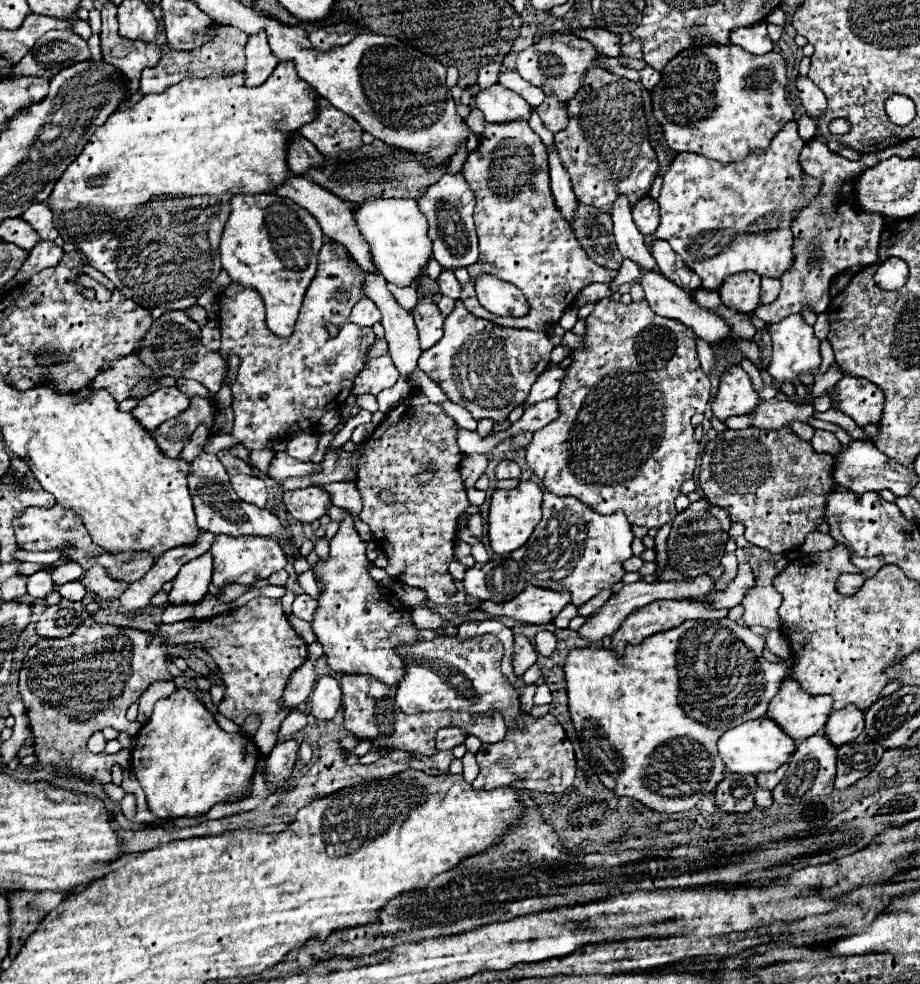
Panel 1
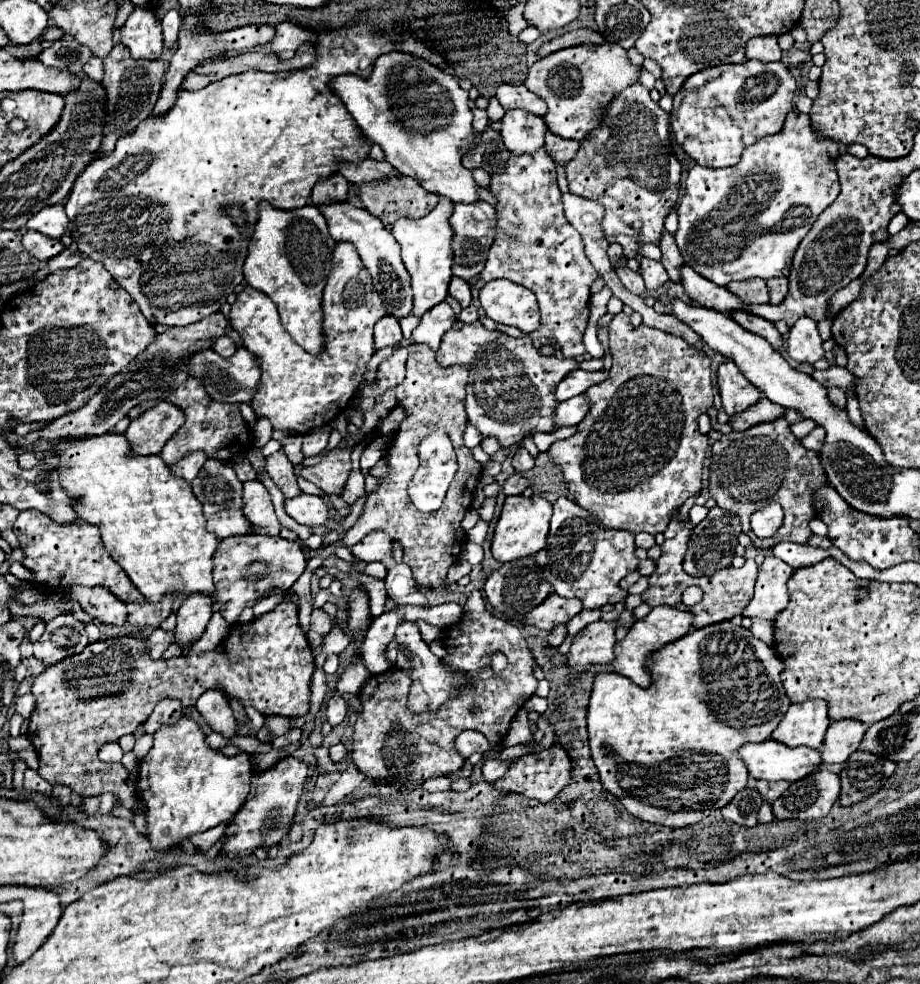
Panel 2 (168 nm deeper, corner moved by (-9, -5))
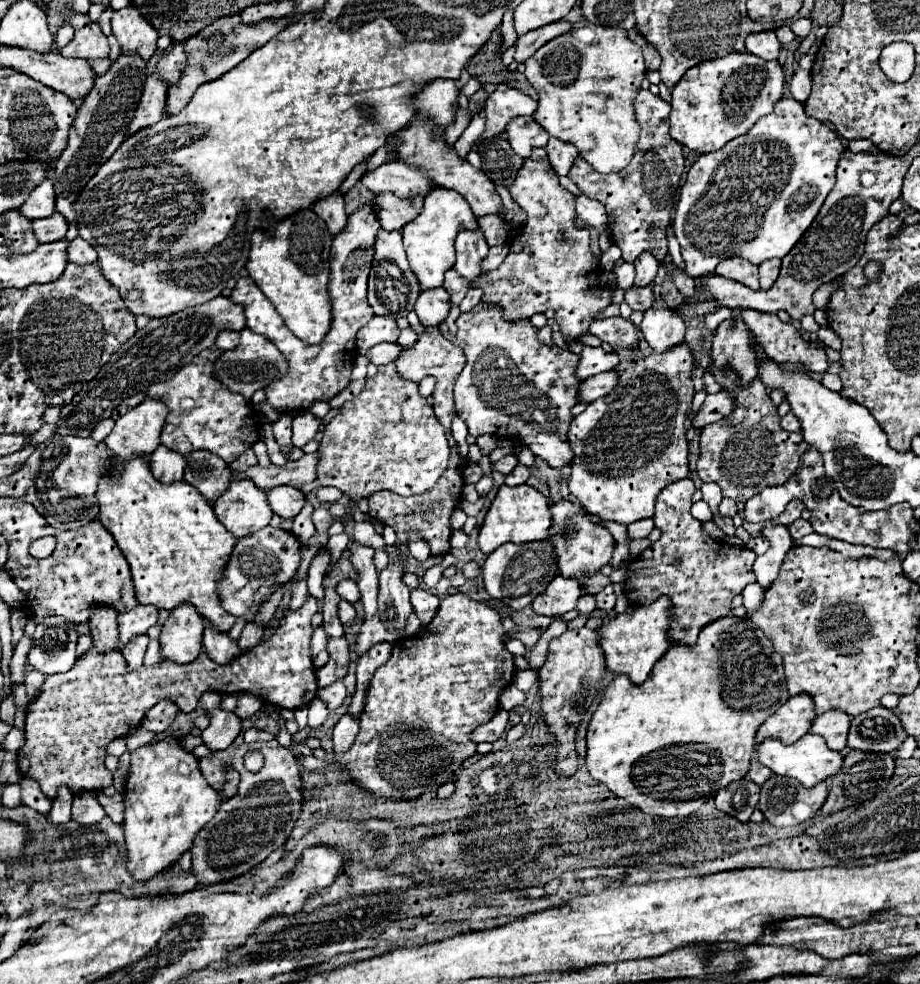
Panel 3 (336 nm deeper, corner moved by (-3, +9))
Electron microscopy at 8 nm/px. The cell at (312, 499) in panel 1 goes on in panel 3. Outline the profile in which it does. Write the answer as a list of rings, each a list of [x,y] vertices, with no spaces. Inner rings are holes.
[[[273,487],[271,491],[267,491],[267,503],[275,515],[293,519],[301,511],[305,495],[295,487]]]

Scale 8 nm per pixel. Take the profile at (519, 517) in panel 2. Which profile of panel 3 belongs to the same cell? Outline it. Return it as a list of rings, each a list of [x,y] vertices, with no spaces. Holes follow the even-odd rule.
[[[501,485],[481,525],[479,539],[477,539],[479,549],[489,555],[507,541],[529,543],[529,541],[547,539],[547,529],[551,527],[551,511],[547,501],[535,501],[535,499],[545,499],[545,497],[531,485],[517,485],[517,487]]]

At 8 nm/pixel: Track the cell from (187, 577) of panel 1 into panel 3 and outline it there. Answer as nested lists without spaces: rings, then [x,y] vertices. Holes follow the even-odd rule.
[[[179,605],[163,625],[159,643],[161,657],[179,665],[191,663],[201,653],[205,621],[189,605]]]

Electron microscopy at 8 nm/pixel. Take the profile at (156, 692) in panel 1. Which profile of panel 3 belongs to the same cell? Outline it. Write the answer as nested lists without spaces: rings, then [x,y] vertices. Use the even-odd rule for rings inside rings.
[[[159,701],[159,705],[149,711],[149,717],[145,717],[141,727],[149,729],[153,733],[163,733],[171,725],[171,721],[175,719],[177,711],[179,709],[175,705],[171,705],[171,701]]]

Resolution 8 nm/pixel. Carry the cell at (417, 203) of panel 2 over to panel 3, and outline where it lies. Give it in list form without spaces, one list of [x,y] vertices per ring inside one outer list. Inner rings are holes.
[[[379,193],[379,195],[373,195],[373,201],[375,201],[377,213],[381,217],[381,227],[385,231],[401,231],[423,209],[421,197],[401,201],[399,197],[393,197],[391,193]]]

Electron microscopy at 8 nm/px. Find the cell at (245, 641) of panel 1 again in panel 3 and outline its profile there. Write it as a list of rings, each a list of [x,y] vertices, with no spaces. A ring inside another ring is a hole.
[[[309,597],[307,603],[299,611],[291,611],[285,615],[285,619],[281,619],[279,627],[269,637],[269,641],[261,641],[255,649],[241,653],[227,665],[217,665],[205,653],[201,653],[199,659],[189,665],[161,661],[153,667],[141,667],[137,671],[129,671],[125,669],[125,659],[121,657],[119,651],[109,651],[109,653],[99,655],[99,653],[93,653],[93,649],[89,649],[81,659],[77,659],[71,671],[47,677],[41,693],[29,703],[27,725],[25,725],[25,745],[17,753],[17,765],[19,765],[21,775],[35,779],[41,791],[45,793],[45,797],[49,799],[57,797],[57,789],[61,785],[65,785],[73,795],[109,787],[113,783],[113,775],[105,769],[105,757],[107,757],[105,747],[113,739],[127,737],[129,733],[133,733],[141,725],[145,713],[163,699],[173,701],[183,713],[195,711],[201,695],[207,691],[215,691],[215,693],[247,691],[247,693],[257,695],[261,701],[273,703],[283,709],[299,709],[303,705],[309,705],[315,699],[317,689],[319,689],[317,679],[315,679],[313,657],[309,651],[311,633],[313,633],[311,617],[317,613],[317,609],[319,609],[317,601]]]

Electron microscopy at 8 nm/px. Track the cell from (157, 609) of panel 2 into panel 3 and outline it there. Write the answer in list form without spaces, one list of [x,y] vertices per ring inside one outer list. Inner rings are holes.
[[[137,605],[135,609],[119,615],[119,641],[127,645],[135,637],[147,633],[149,627],[157,623],[159,611],[153,609],[153,605]]]

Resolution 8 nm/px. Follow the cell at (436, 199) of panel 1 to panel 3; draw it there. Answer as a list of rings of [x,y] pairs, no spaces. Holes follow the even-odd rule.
[[[481,229],[461,231],[461,233],[457,235],[455,249],[457,249],[455,271],[457,271],[461,277],[465,277],[469,283],[473,283],[473,281],[483,273],[481,261],[487,257],[487,251],[489,251]]]

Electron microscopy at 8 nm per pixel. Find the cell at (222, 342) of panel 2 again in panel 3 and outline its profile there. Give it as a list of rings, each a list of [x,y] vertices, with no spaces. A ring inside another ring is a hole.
[[[225,331],[221,333],[221,337],[217,337],[215,345],[223,351],[229,351],[229,349],[235,349],[239,345],[239,333],[237,331]]]

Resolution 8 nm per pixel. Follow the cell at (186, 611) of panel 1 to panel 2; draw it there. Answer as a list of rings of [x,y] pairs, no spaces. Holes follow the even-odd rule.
[[[155,627],[153,633],[147,637],[151,659],[159,659],[163,651],[173,643],[173,639],[175,639],[175,631],[165,631],[161,627]]]

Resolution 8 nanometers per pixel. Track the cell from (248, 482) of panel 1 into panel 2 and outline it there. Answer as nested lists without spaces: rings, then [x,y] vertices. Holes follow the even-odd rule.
[[[257,479],[243,483],[243,513],[253,525],[253,533],[279,535],[281,525],[275,517],[269,491]]]

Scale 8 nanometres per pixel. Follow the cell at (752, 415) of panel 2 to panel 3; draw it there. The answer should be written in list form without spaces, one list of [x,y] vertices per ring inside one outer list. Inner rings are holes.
[[[719,391],[715,395],[707,395],[705,403],[701,405],[699,413],[693,417],[693,427],[695,429],[703,429],[709,423],[715,423],[723,417],[727,417],[733,409],[733,401],[729,401],[729,395]]]

